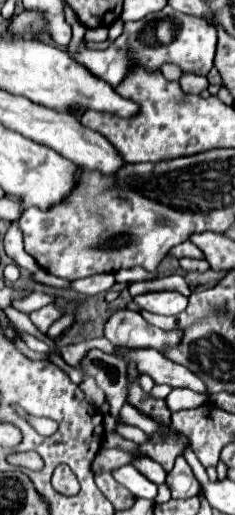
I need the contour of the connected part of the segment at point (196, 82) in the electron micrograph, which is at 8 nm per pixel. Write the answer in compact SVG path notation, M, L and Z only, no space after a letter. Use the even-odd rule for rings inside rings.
M182 74L180 76L180 86L186 94L200 94L202 90L208 88L208 80L206 76L196 76L196 74Z

